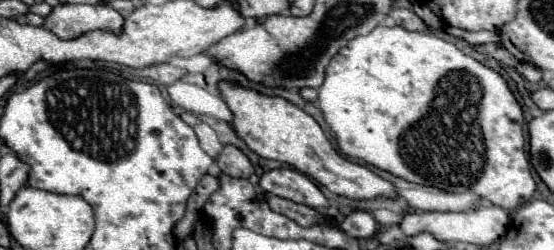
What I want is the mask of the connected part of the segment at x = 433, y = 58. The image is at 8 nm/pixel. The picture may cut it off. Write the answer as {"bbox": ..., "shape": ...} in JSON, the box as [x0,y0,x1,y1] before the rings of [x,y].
{"bbox":[319,27,535,209],"shape":[[[375,27],[375,31],[351,39],[345,47],[341,47],[335,53],[335,57],[331,59],[331,65],[325,71],[325,81],[319,87],[319,107],[323,111],[325,123],[335,133],[339,149],[345,155],[349,155],[351,159],[361,159],[379,169],[385,169],[385,171],[389,171],[401,179],[407,179],[411,183],[433,185],[433,187],[439,187],[443,191],[451,191],[451,193],[473,191],[479,197],[489,199],[491,203],[495,203],[503,209],[521,207],[523,203],[527,203],[531,199],[531,195],[535,191],[535,181],[531,177],[531,165],[523,151],[523,145],[525,145],[525,141],[523,141],[523,111],[521,111],[517,99],[513,97],[513,93],[509,91],[507,83],[503,81],[503,77],[499,73],[481,65],[473,57],[461,53],[453,43],[439,39],[431,31],[407,31],[403,27]]]}

